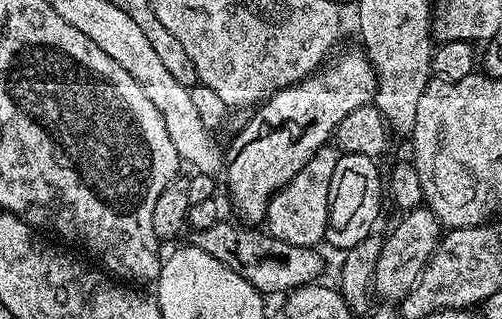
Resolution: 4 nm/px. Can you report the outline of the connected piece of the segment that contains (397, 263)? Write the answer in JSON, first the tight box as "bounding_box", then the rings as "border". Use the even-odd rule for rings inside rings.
{"bounding_box":[373,206,443,302],"border":[[[422,206],[404,213],[400,218],[402,220],[394,226],[393,233],[384,237],[379,263],[375,265],[373,291],[385,302],[399,302],[412,290],[443,235],[441,223],[430,208]]]}

